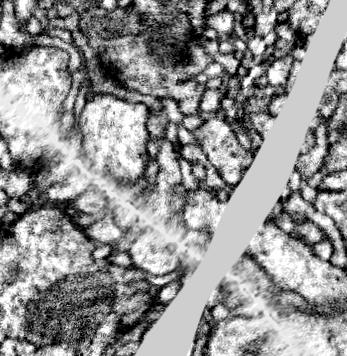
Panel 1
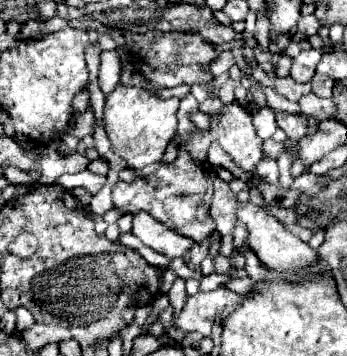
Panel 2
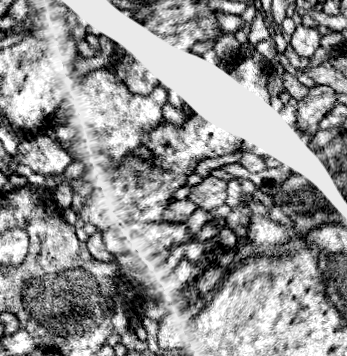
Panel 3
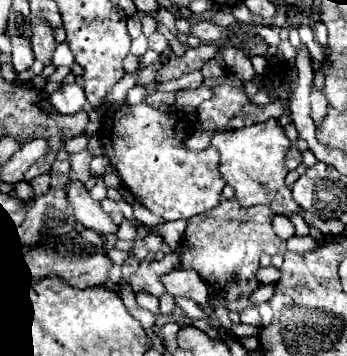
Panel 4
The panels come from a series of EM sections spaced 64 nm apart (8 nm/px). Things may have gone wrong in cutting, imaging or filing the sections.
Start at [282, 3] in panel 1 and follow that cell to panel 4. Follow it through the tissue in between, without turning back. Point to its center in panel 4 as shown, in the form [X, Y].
[42, 8]

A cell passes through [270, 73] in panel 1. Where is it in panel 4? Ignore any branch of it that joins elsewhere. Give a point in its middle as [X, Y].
[69, 99]

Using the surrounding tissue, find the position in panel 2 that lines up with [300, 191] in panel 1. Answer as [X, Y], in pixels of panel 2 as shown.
[286, 172]

